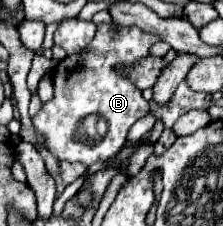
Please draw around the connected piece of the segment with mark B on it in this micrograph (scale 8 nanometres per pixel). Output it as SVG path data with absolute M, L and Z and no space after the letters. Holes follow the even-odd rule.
M98 25L96 37L79 54L66 57L52 71L54 97L40 107L32 117L34 127L44 133L46 147L60 161L80 161L92 165L96 161L110 159L116 155L128 135L128 129L144 115L150 113L148 101L140 89L128 79L124 69L134 67L140 59L150 55L150 47L160 37L146 33L138 27L122 25ZM98 123L108 123L108 131L102 139Z

